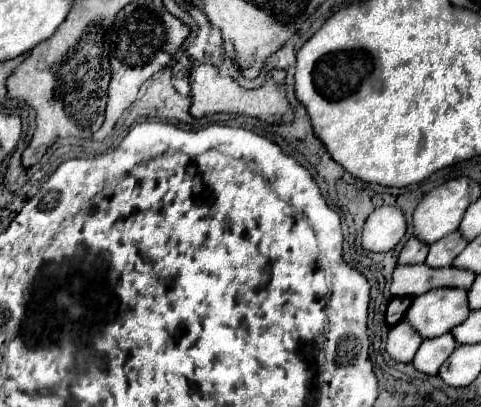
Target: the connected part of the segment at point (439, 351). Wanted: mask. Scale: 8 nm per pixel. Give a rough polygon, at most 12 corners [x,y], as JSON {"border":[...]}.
{"border":[[450,334],[424,340],[412,360],[418,372],[436,376],[454,352]]}

